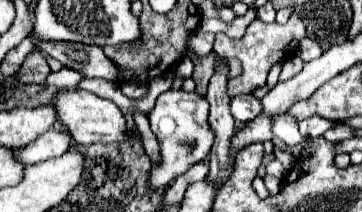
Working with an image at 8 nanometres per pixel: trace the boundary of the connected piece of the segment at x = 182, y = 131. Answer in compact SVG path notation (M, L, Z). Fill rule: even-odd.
M165 91L159 95L155 109L149 113L151 131L155 133L161 145L161 163L151 169L149 185L151 189L161 189L171 183L171 179L185 173L191 165L201 159L207 159L209 149L213 145L215 133L207 121L209 117L209 103L205 97L197 95L195 91Z

